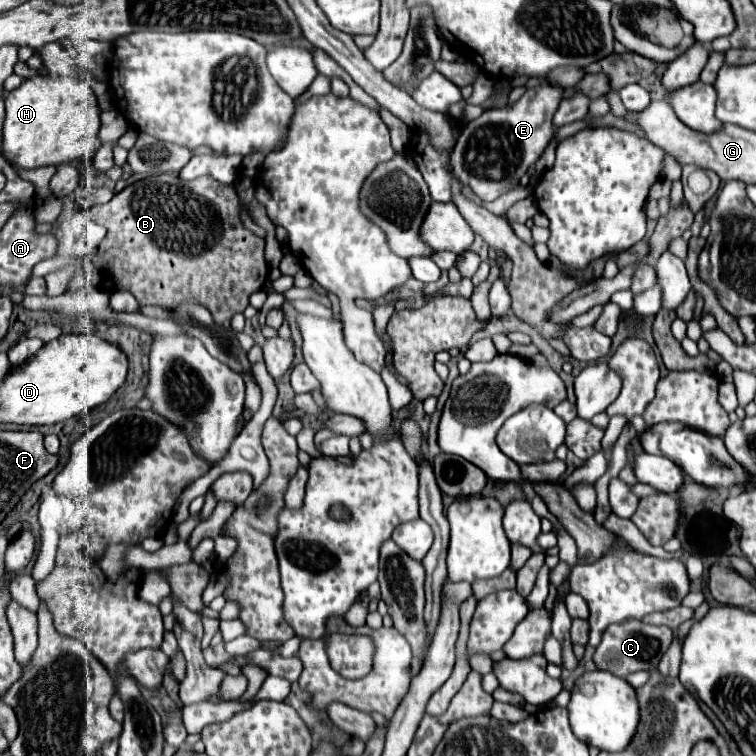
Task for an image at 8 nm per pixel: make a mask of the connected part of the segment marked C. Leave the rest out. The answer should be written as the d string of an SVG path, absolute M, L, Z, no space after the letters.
M624 621L620 625L608 627L602 643L596 647L594 663L602 671L610 671L616 677L626 677L628 673L656 667L662 655L668 651L672 639L674 639L674 633L666 625L656 627L656 625L644 625L642 621Z

